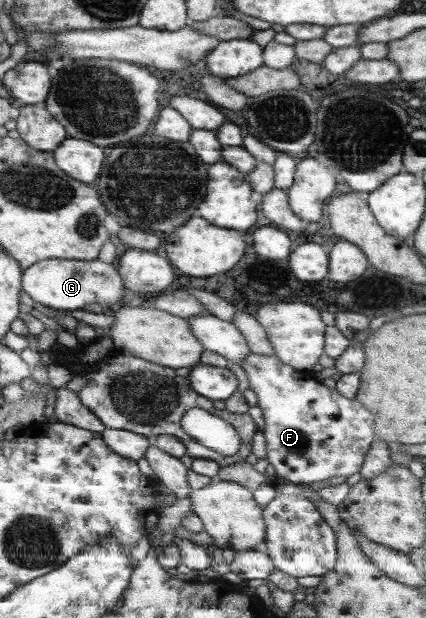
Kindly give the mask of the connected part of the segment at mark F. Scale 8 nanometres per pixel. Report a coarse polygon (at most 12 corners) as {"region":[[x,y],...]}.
{"region":[[251,352],[268,461],[293,484],[360,473],[375,415]]}

